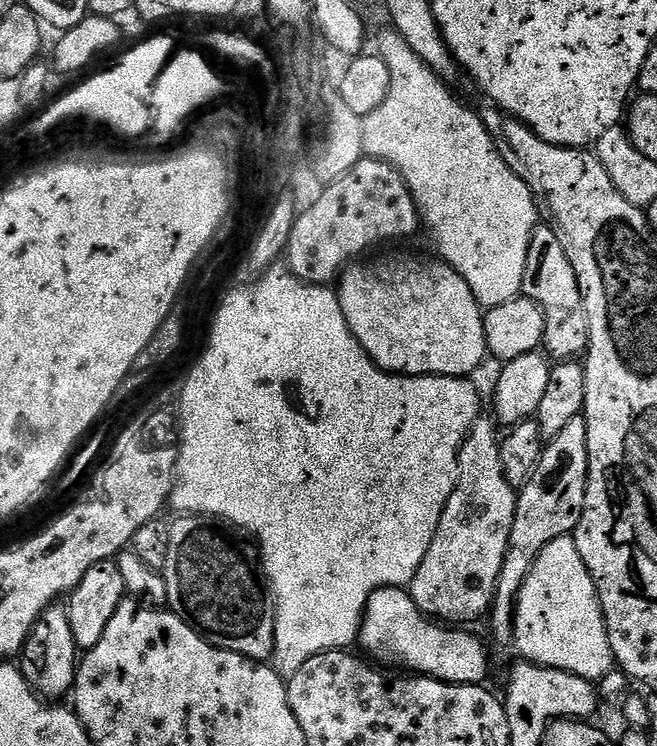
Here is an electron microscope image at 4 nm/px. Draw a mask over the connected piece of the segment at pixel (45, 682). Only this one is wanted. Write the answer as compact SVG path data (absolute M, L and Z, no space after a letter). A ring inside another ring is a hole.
M63 603L53 604L38 618L18 657L18 667L28 685L45 701L63 701L60 699L75 689L78 649L74 642L74 630L70 630L68 610Z

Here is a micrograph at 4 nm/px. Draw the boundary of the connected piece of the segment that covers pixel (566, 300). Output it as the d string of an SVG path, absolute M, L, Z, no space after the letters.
M538 226L532 232L530 250L526 254L523 295L538 304L544 314L542 348L553 361L576 360L587 353L588 315L582 298L582 290L578 286L578 274L574 274L574 266L570 266L570 258L566 258L566 250L562 250L562 242L558 242L558 234L550 226Z

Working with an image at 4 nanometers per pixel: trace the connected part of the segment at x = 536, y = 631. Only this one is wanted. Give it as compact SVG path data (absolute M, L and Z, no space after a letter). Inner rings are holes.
M571 535L554 538L554 542L550 542L542 554L538 554L516 599L514 648L524 655L521 657L527 663L566 670L593 682L599 682L607 672L613 671L610 638L606 634L604 611L596 593L596 583L594 578L590 578L590 570L586 570L586 562L582 562L582 554L578 554L578 546Z

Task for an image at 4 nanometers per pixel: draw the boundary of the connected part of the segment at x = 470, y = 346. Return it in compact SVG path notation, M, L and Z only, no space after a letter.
M380 260L377 264L356 262L339 277L338 295L342 314L362 350L383 372L398 376L471 377L489 355L484 333L484 312L470 286L449 264L433 260Z

